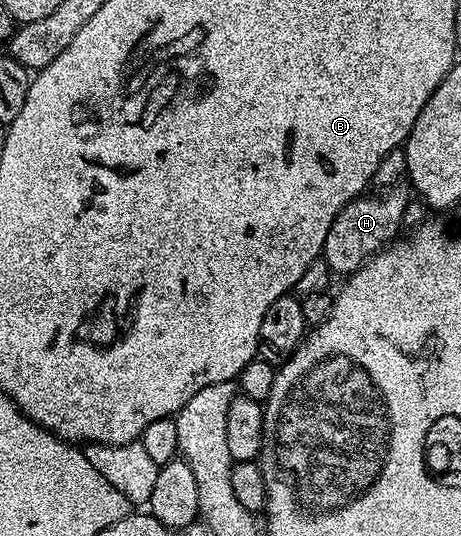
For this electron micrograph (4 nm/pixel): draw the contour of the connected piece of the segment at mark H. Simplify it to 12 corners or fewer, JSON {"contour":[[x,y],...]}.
{"contour":[[407,186],[365,193],[326,233],[333,276],[354,274],[401,234]]}

